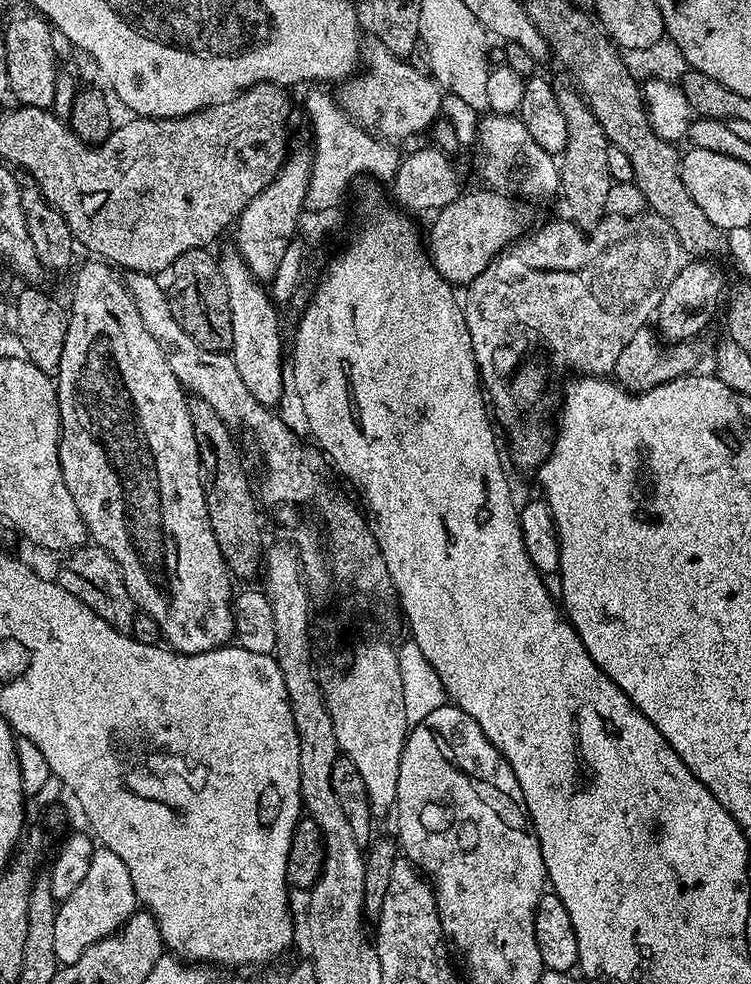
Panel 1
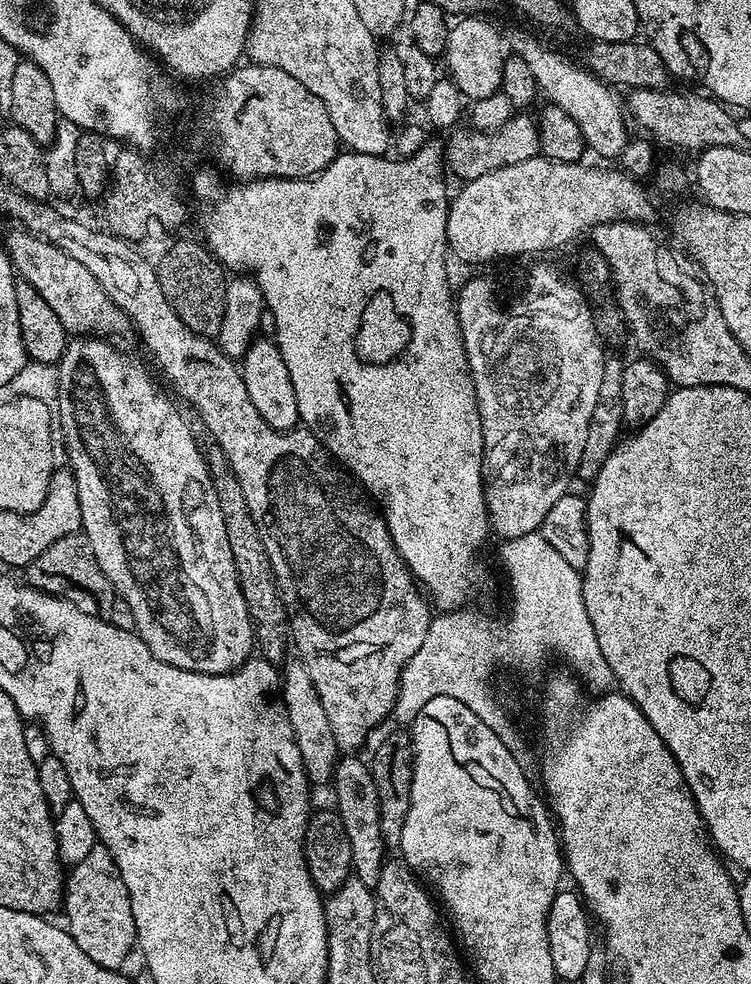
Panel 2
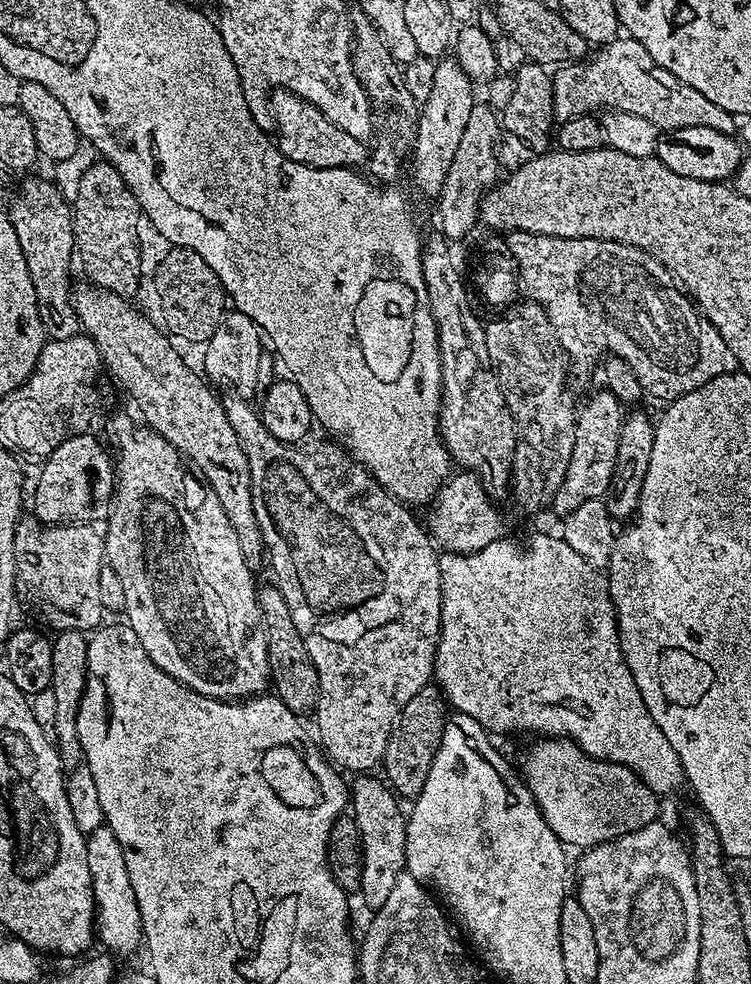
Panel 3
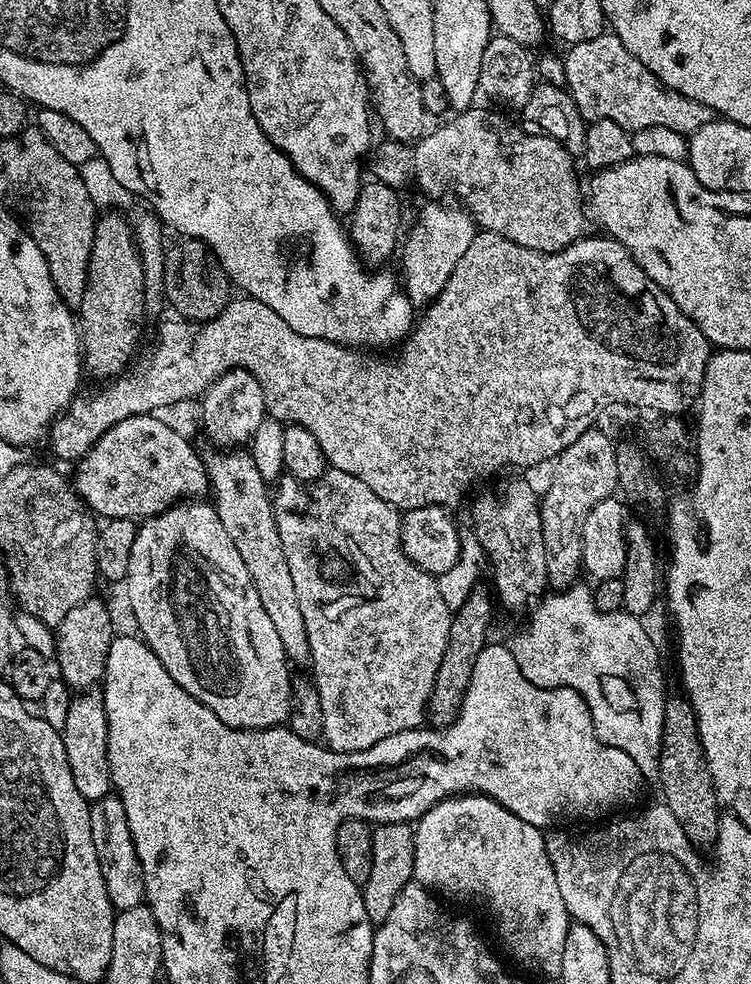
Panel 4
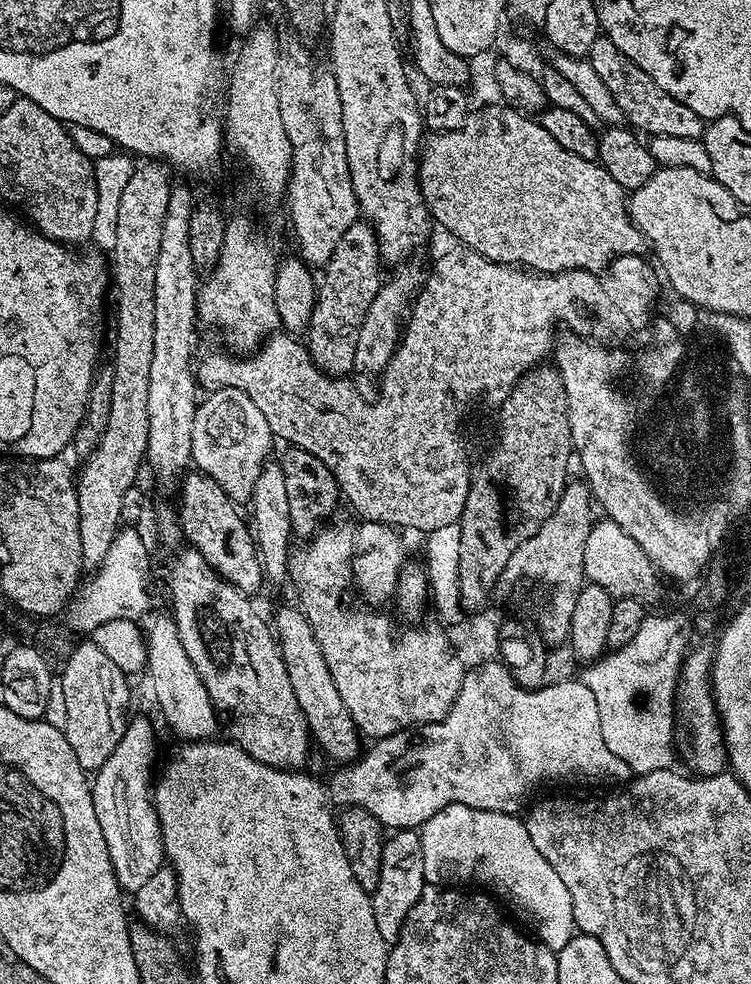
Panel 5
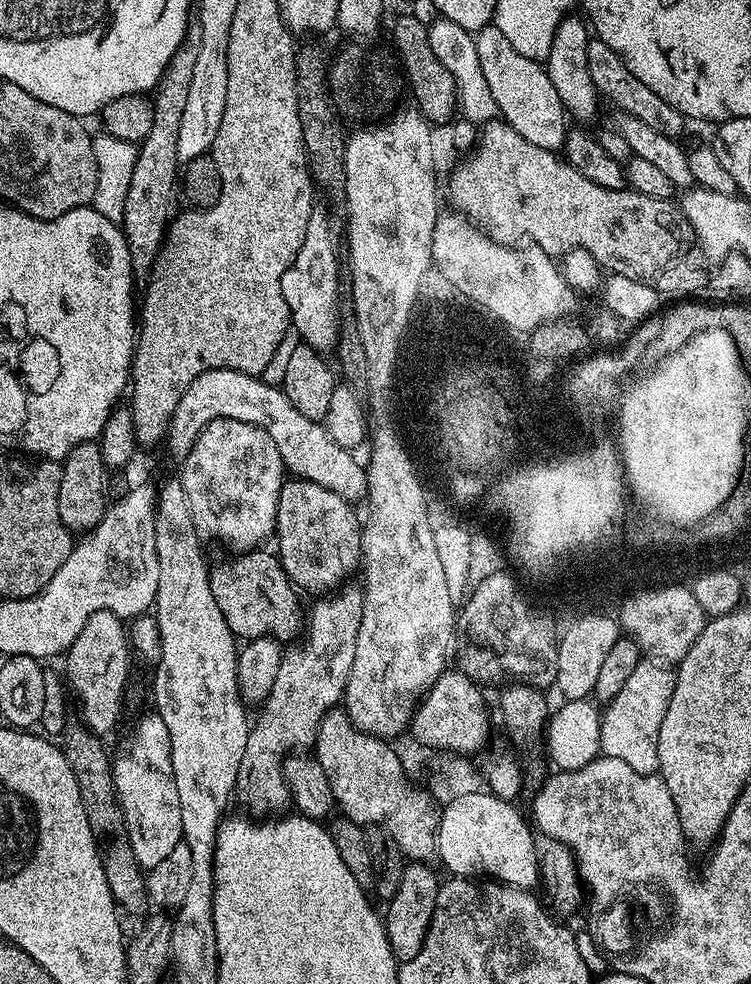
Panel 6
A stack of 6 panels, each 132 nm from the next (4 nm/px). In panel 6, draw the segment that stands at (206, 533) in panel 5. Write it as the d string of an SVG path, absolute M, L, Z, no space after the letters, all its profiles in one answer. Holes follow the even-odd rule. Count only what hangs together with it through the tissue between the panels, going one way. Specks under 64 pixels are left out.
M253 550L233 555L233 560L224 560L221 564L213 563L208 574L210 590L226 625L241 641L268 636L279 642L292 642L301 635L306 616L303 611L300 613L297 589L284 573L279 555L272 553L271 556L264 551Z

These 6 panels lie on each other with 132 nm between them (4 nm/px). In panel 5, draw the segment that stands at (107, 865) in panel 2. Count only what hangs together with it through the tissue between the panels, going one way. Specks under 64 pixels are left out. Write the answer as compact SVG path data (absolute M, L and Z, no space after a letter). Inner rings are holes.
M133 715L127 721L125 732L122 734L118 746L110 754L110 758L106 759L105 764L94 772L94 779L91 781L94 814L98 814L98 822L102 825L102 834L106 837L106 850L110 850L110 862L114 866L114 874L118 878L121 889L128 894L142 890L142 885L153 874L158 874L158 870L165 867L166 864L160 819L155 806L152 805L152 793L154 791L152 763L155 760L156 732L146 717L134 717Z

